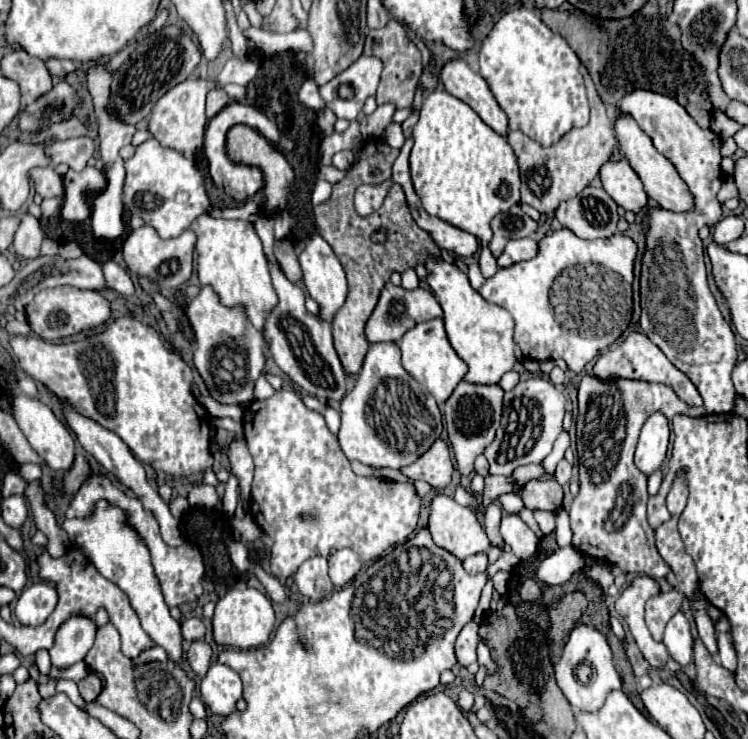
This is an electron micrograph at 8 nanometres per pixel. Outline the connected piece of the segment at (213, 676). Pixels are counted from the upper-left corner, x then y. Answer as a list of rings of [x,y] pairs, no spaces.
[[[212,663],[200,683],[200,695],[212,713],[226,717],[236,711],[236,703],[242,697],[242,679],[228,665]]]

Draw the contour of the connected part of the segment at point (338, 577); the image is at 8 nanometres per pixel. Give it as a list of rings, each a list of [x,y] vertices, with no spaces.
[[[350,549],[334,551],[328,557],[328,565],[330,565],[330,579],[336,587],[344,587],[346,583],[350,583],[362,567],[358,555]]]

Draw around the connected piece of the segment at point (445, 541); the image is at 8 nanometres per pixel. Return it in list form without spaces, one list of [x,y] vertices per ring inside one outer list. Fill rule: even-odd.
[[[438,493],[432,499],[430,533],[436,545],[444,547],[458,559],[482,553],[490,547],[490,541],[472,509],[458,505],[452,497]]]

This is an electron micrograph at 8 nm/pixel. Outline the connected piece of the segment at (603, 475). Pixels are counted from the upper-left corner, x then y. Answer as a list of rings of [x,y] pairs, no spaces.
[[[586,373],[578,387],[578,405],[580,413],[576,417],[576,433],[578,433],[578,463],[580,463],[580,493],[576,495],[572,509],[570,509],[570,523],[574,531],[574,547],[588,555],[590,559],[606,559],[608,563],[620,567],[624,573],[646,573],[650,577],[666,577],[670,567],[660,557],[656,543],[654,543],[654,529],[648,525],[646,519],[646,477],[634,467],[634,449],[638,443],[640,429],[644,421],[660,411],[671,421],[674,415],[690,415],[700,417],[700,409],[686,407],[682,399],[668,387],[668,385],[656,385],[636,379],[608,379],[602,381],[592,373]]]

